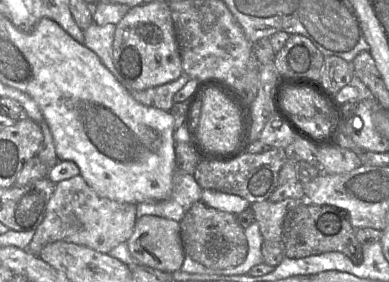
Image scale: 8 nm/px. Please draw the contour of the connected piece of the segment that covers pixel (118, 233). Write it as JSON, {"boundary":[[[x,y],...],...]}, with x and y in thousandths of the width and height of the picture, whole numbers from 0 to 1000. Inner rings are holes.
{"boundary":[[[198,621],[141,656],[116,773],[93,812],[72,890],[100,911],[118,869],[167,855],[278,901],[293,876],[329,855],[342,830],[350,780],[350,723],[262,702],[208,621]]]}

